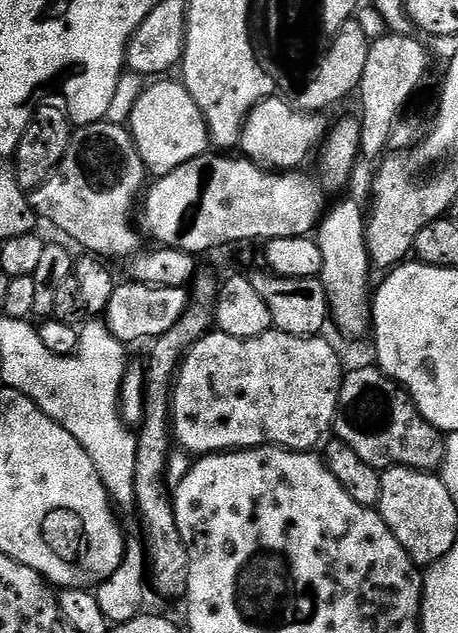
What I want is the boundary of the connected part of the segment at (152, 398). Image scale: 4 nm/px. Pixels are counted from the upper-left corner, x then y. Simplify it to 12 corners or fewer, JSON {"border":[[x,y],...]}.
{"border":[[196,276],[193,300],[145,361],[135,507],[149,585],[187,592],[167,456],[171,391],[191,344],[212,332],[219,285]]}

